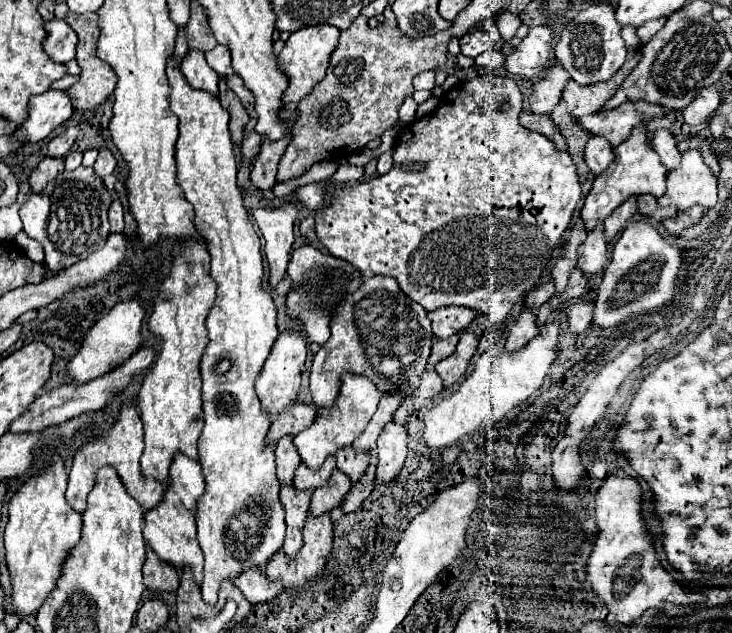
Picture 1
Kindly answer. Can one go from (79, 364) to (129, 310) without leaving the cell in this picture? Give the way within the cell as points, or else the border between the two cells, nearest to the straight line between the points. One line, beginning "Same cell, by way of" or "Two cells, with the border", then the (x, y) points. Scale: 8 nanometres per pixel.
Same cell, by way of (83, 367)

